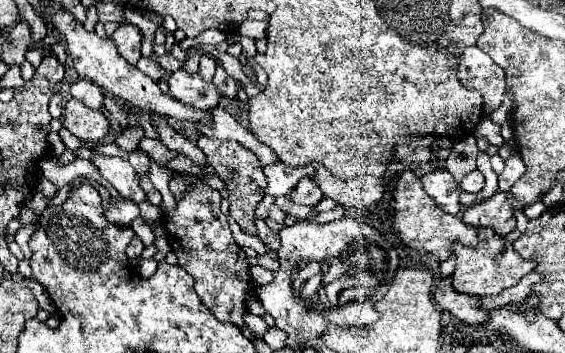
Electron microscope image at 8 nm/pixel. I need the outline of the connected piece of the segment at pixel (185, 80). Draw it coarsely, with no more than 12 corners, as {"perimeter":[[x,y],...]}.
{"perimeter":[[181,68],[169,76],[169,94],[199,110],[221,100],[213,82]]}

